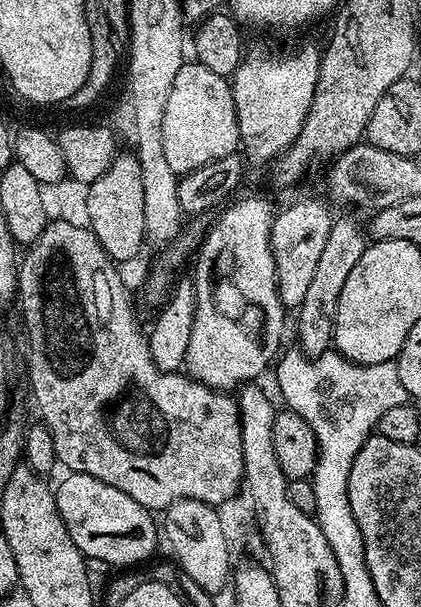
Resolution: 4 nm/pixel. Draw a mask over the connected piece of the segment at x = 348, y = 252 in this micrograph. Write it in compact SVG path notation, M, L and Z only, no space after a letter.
M337 214L332 221L330 237L326 237L326 249L322 249L322 257L310 281L306 297L302 297L302 305L295 312L296 339L299 350L309 357L324 354L333 346L334 317L338 309L338 297L342 293L342 285L346 285L346 277L350 277L354 265L362 257L366 246L366 227L352 215Z

